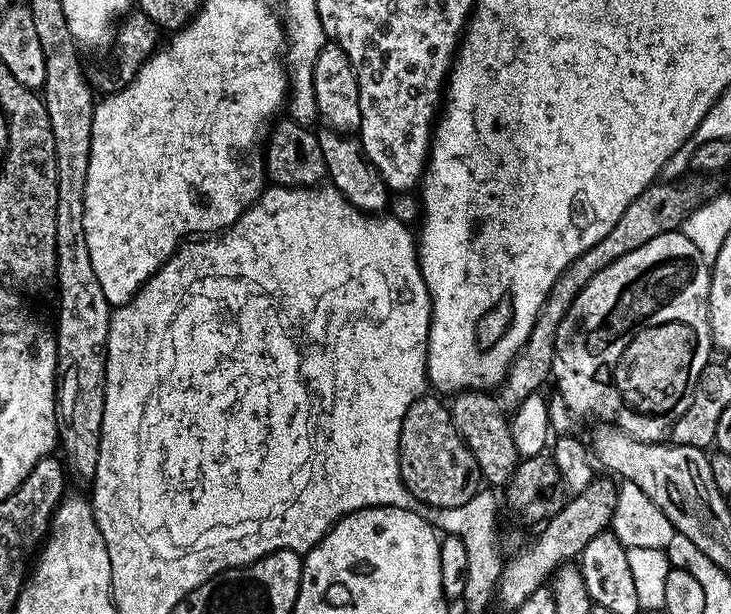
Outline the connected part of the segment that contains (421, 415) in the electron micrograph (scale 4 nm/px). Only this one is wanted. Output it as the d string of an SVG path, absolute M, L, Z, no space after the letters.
M436 394L420 396L406 410L400 431L400 477L421 505L430 508L460 508L482 487L478 462L452 424L447 403Z

